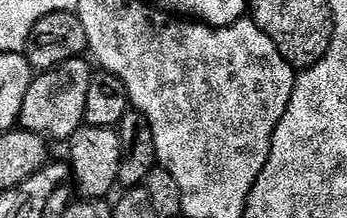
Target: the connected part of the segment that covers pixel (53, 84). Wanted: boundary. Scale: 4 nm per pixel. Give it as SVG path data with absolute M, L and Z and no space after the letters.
M81 57L62 61L58 66L37 74L22 104L19 126L34 135L42 135L49 141L70 140L77 130L85 126L86 92L90 89L94 74L94 67L91 66L93 64L87 58Z

